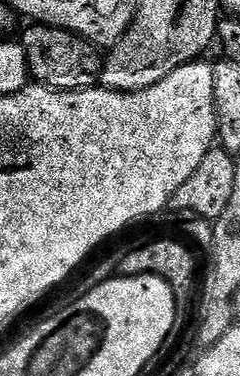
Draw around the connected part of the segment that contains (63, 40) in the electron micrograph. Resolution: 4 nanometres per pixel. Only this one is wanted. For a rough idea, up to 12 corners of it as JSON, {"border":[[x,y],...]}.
{"border":[[30,23],[20,43],[31,78],[88,89],[101,78],[99,46]]}

